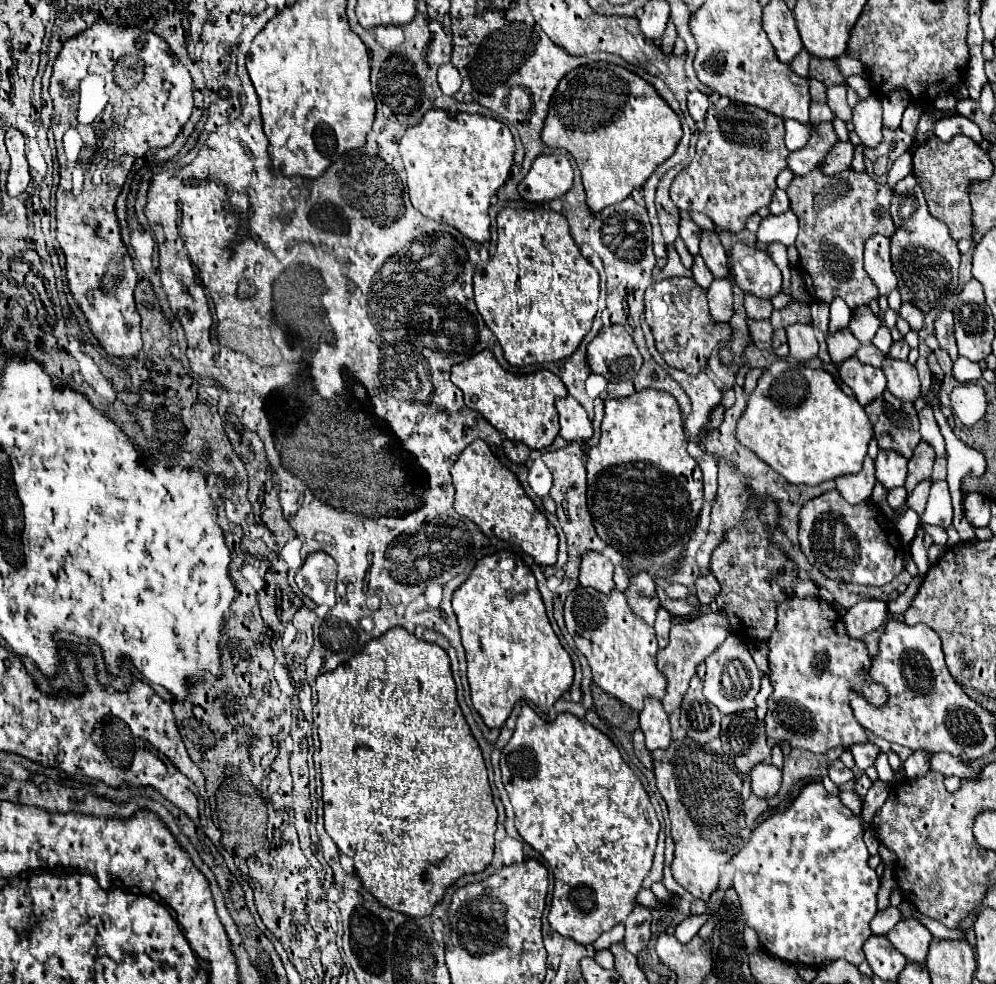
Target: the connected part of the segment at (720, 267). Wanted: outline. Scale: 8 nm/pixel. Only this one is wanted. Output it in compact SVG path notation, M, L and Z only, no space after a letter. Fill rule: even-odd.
M703 229L701 233L701 257L705 261L705 265L709 267L709 271L713 273L713 277L727 277L727 253L717 237L715 231L707 231Z

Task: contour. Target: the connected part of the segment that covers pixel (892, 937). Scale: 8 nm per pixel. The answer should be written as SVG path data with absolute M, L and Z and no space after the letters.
M901 919L895 929L887 933L887 939L897 951L907 957L907 961L925 963L929 941L933 939L933 935L917 919Z

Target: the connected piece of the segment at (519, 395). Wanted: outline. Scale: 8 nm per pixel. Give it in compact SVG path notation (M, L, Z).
M481 351L451 369L451 381L463 391L465 405L479 411L493 427L503 431L507 439L525 443L529 449L545 449L559 435L559 417L553 401L565 397L563 381L551 371L515 375L505 371L491 351Z

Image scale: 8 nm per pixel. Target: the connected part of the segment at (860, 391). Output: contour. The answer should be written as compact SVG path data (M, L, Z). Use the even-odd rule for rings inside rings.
M849 357L847 361L843 361L837 371L841 383L845 383L855 393L857 401L863 407L869 405L869 401L881 397L881 393L885 391L887 381L883 371L871 365L863 365L861 361L857 361L857 357Z

